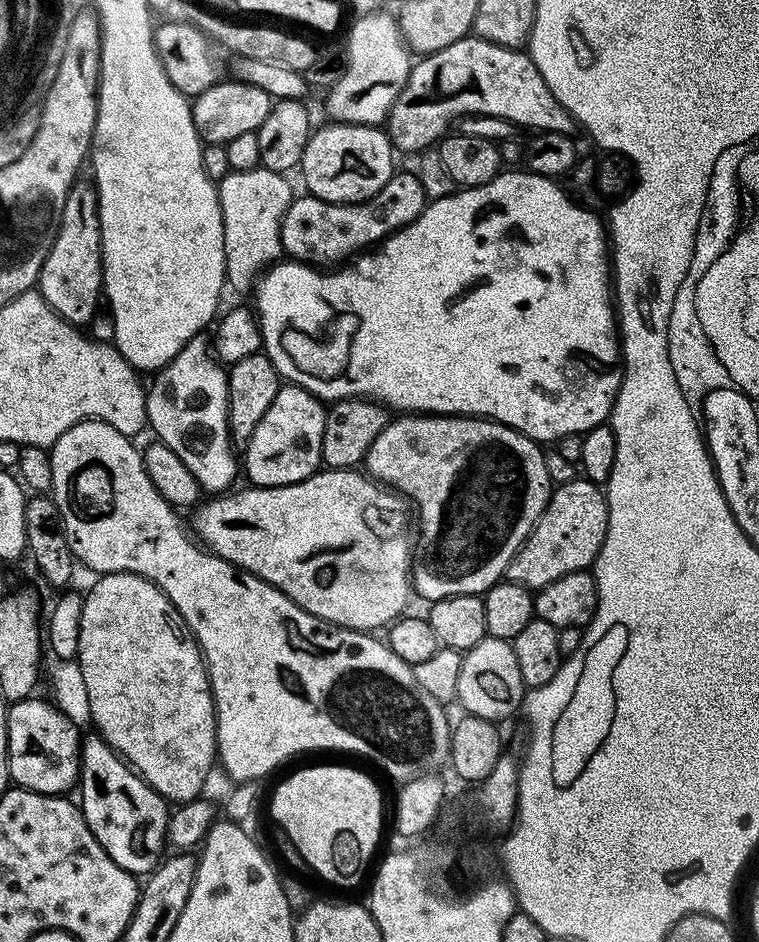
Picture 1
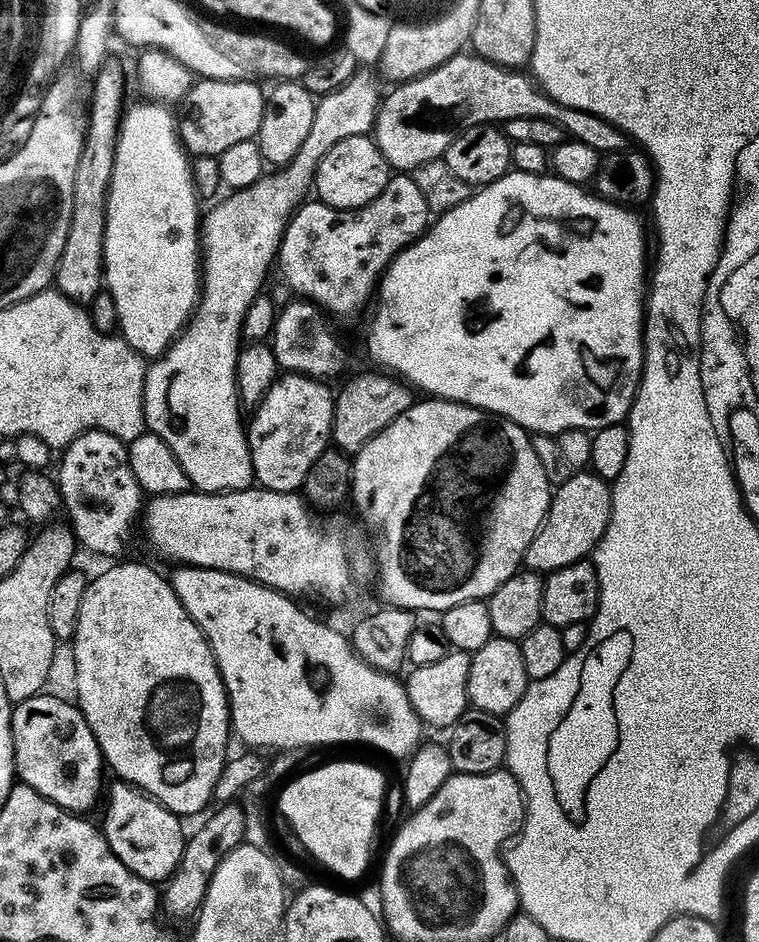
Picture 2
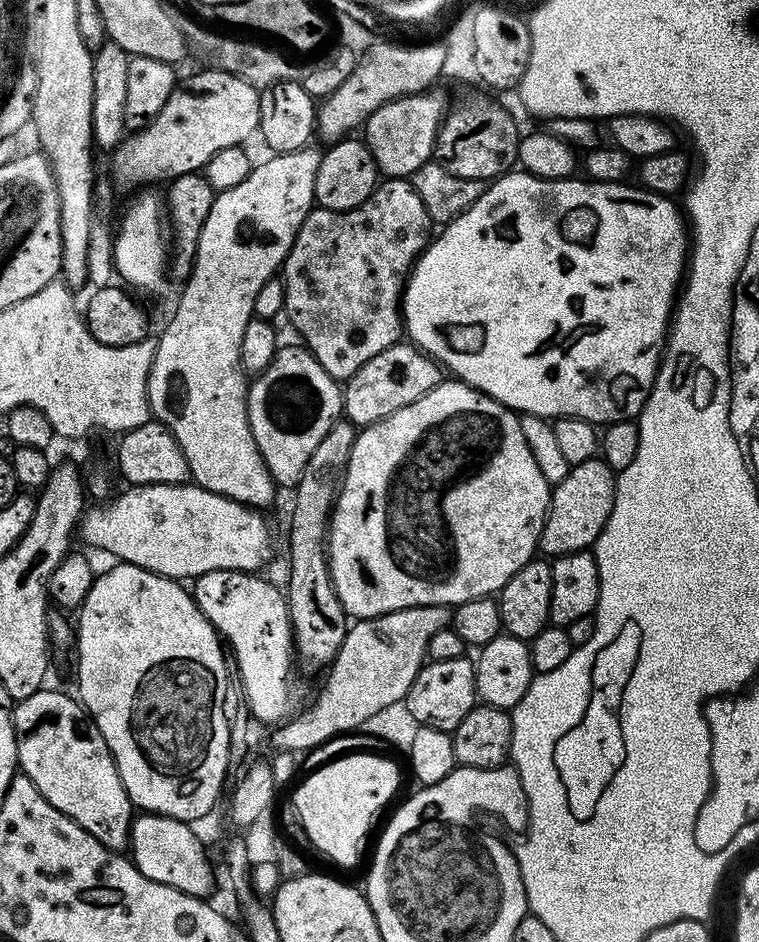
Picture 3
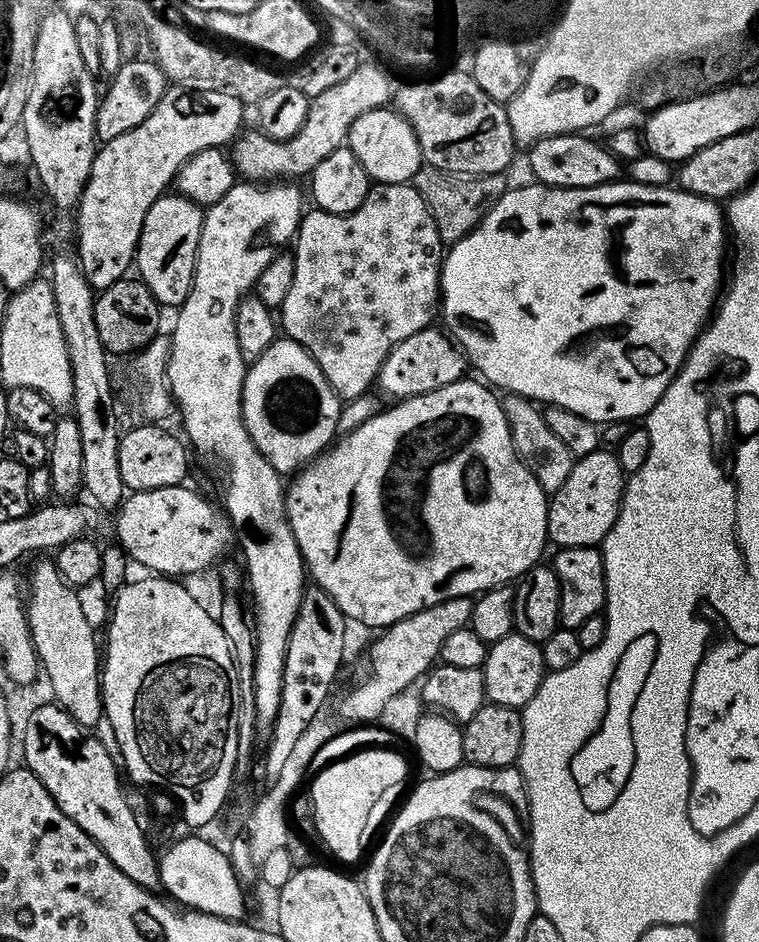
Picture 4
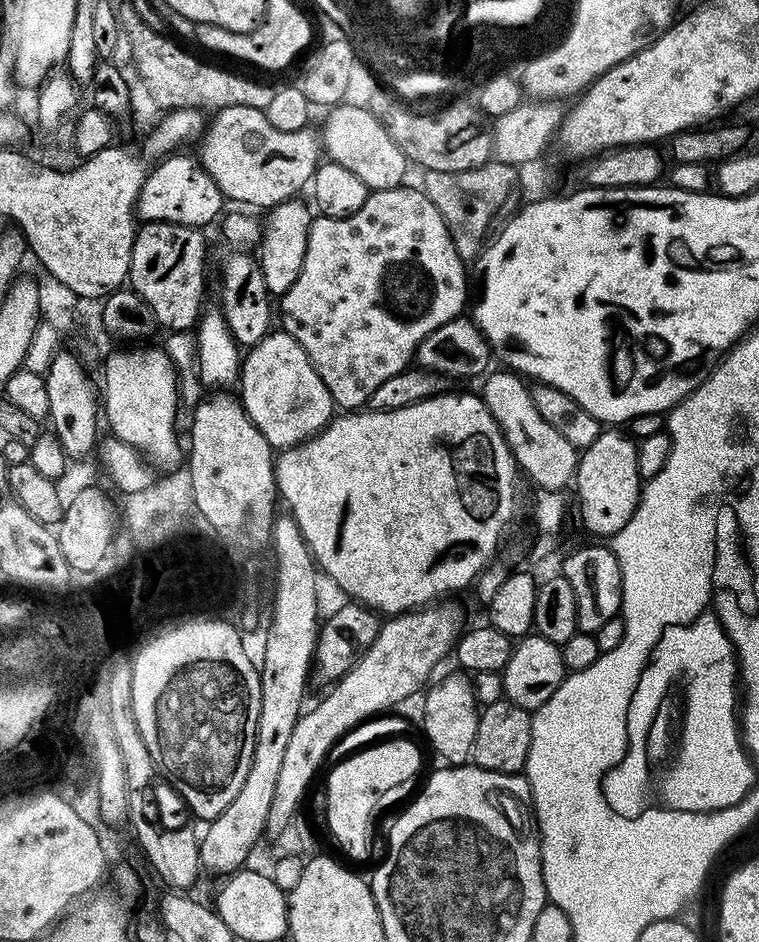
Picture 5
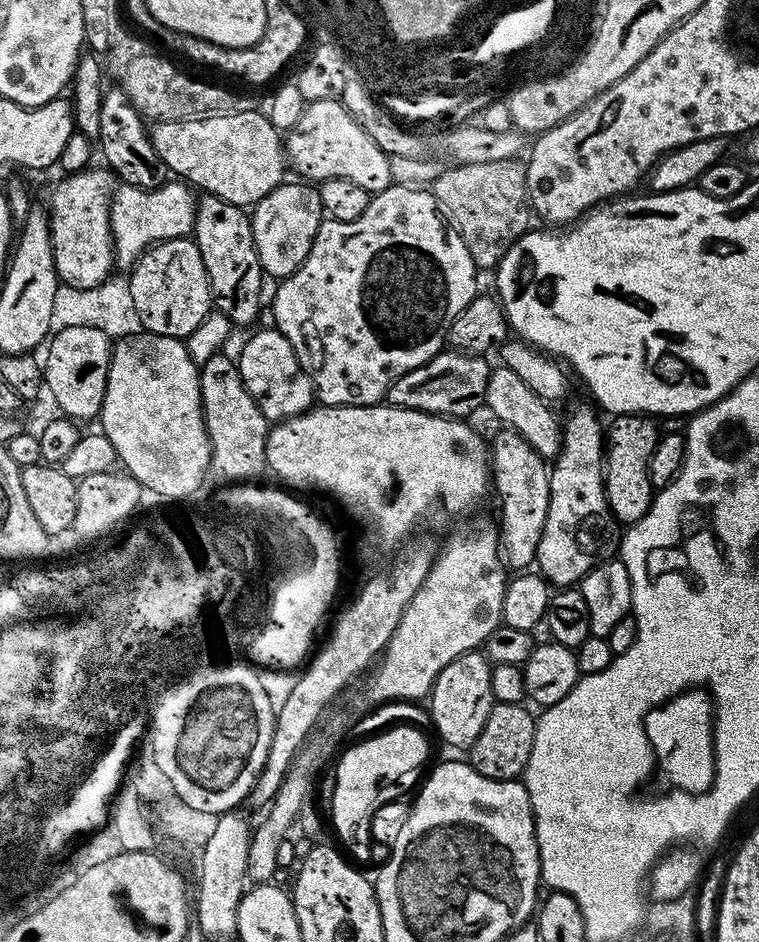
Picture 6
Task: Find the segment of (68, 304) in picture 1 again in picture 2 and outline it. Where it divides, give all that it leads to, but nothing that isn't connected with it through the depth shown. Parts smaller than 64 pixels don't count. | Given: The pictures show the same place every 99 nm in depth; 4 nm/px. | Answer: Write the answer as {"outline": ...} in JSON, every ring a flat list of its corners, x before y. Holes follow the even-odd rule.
{"outline":[[108,58,101,68,93,74,91,91,86,99,86,135,82,154,78,158,78,166,74,170,74,202,70,214,70,230,66,234,66,246,62,246,62,254,58,258,54,277,55,291,68,296,77,302,91,302,101,291,104,279,104,223,108,209,108,183,114,170,114,154,120,133,120,122,124,119,124,68,118,61]]}

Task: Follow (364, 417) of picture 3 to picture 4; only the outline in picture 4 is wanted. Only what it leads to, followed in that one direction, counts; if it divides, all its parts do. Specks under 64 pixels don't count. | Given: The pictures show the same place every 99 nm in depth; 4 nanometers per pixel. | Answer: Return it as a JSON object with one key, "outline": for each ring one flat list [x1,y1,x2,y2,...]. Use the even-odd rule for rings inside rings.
{"outline":[[429,326,418,330,410,334,410,338,402,338,402,342,398,342,394,350,390,350,386,362,382,362,382,370,378,377,379,391,385,397,396,396,392,398,397,401,407,400,409,396,421,396,430,390,438,390,442,386,450,386,454,382,465,379,464,353,447,331,437,328]]}

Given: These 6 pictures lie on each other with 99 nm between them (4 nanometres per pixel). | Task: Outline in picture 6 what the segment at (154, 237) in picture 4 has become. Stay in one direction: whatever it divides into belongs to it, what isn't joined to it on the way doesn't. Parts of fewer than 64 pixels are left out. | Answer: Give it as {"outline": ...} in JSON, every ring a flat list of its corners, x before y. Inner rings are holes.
{"outline":[[179,236,153,244,140,255,130,275,132,277,128,276,126,281,145,333,184,340,194,334,213,311,214,297,206,274,206,262,202,262,195,239]]}

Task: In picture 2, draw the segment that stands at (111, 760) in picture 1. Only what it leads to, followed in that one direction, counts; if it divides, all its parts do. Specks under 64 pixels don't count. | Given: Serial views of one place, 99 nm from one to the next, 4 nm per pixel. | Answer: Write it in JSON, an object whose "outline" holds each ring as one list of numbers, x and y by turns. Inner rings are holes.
{"outline":[[115,782,107,785,102,831,110,850,134,875,149,882,167,881,182,858,186,832,180,829,181,817,161,806,139,788]]}

